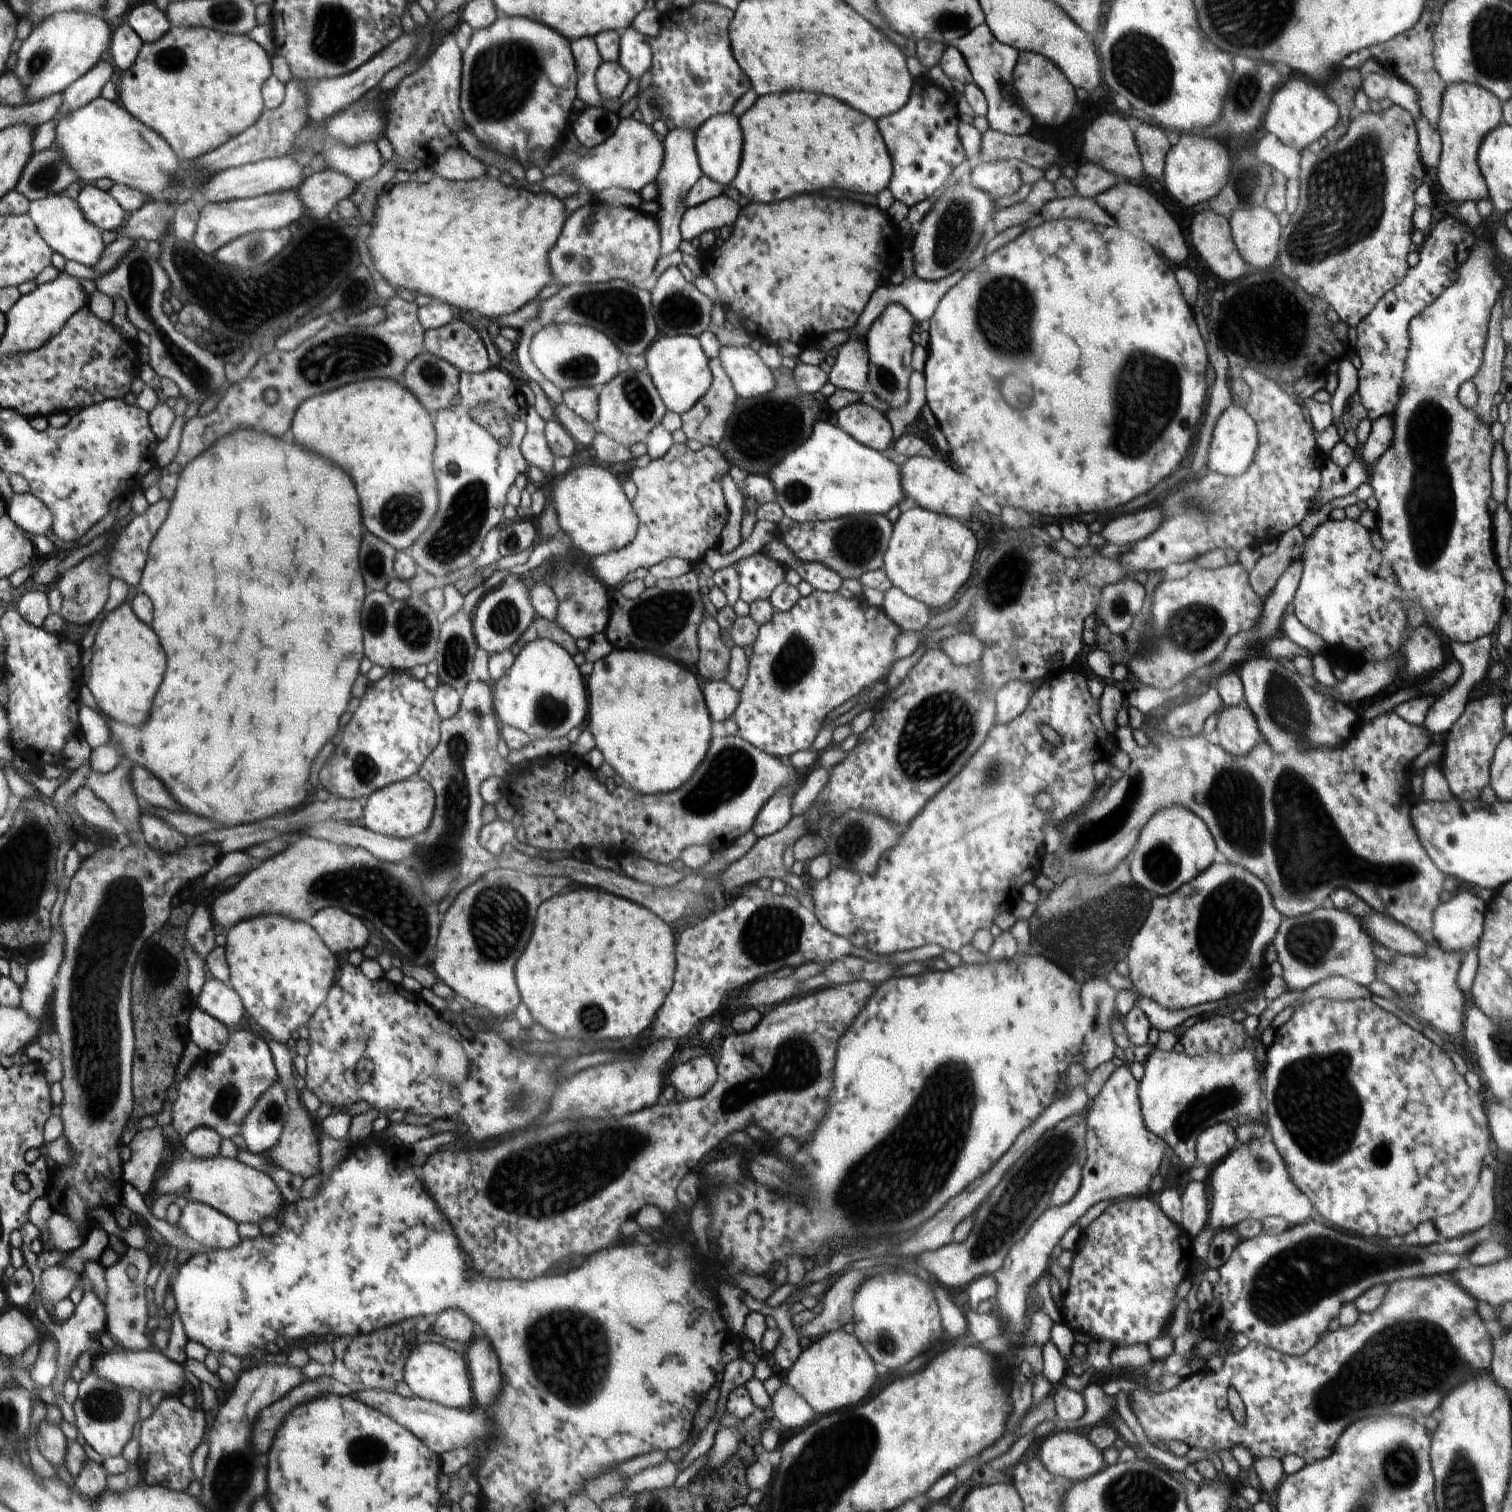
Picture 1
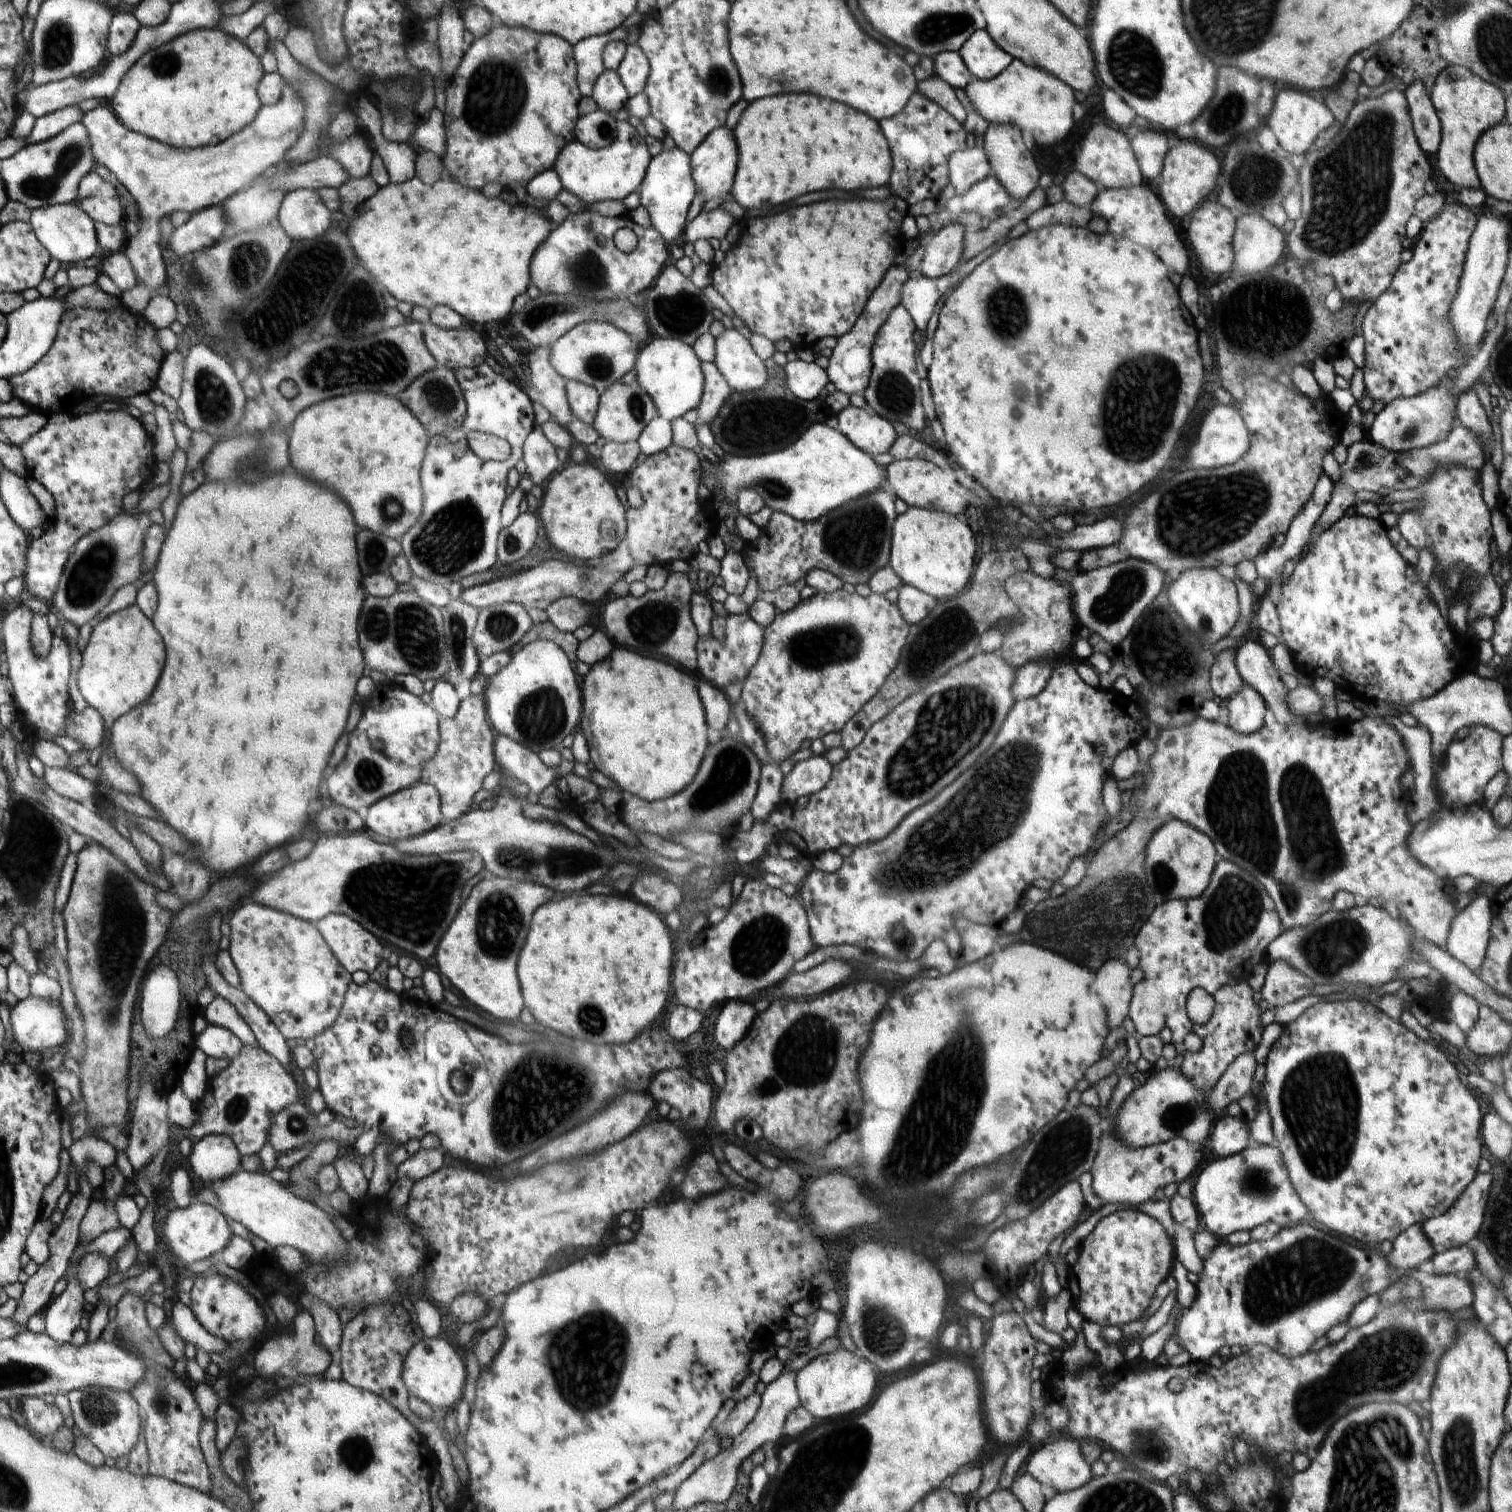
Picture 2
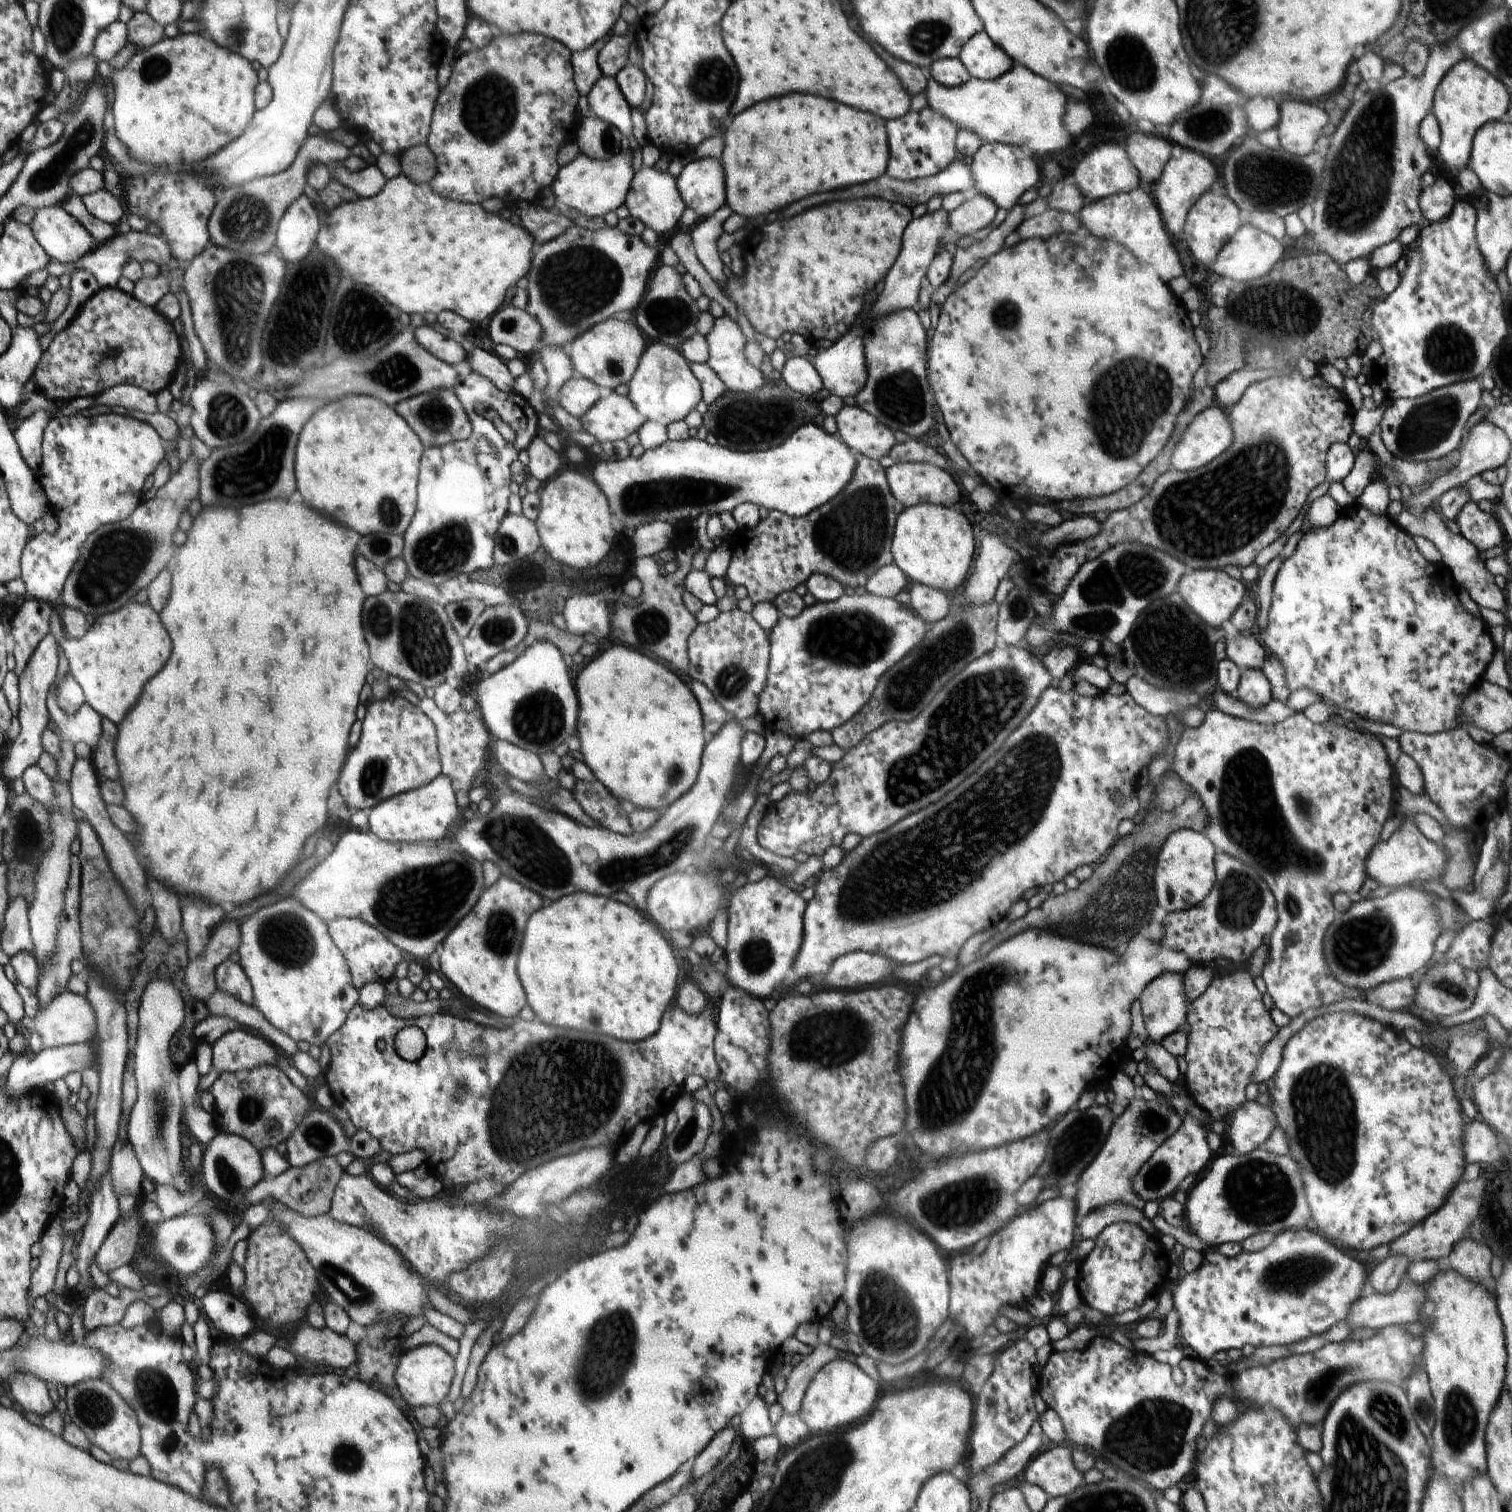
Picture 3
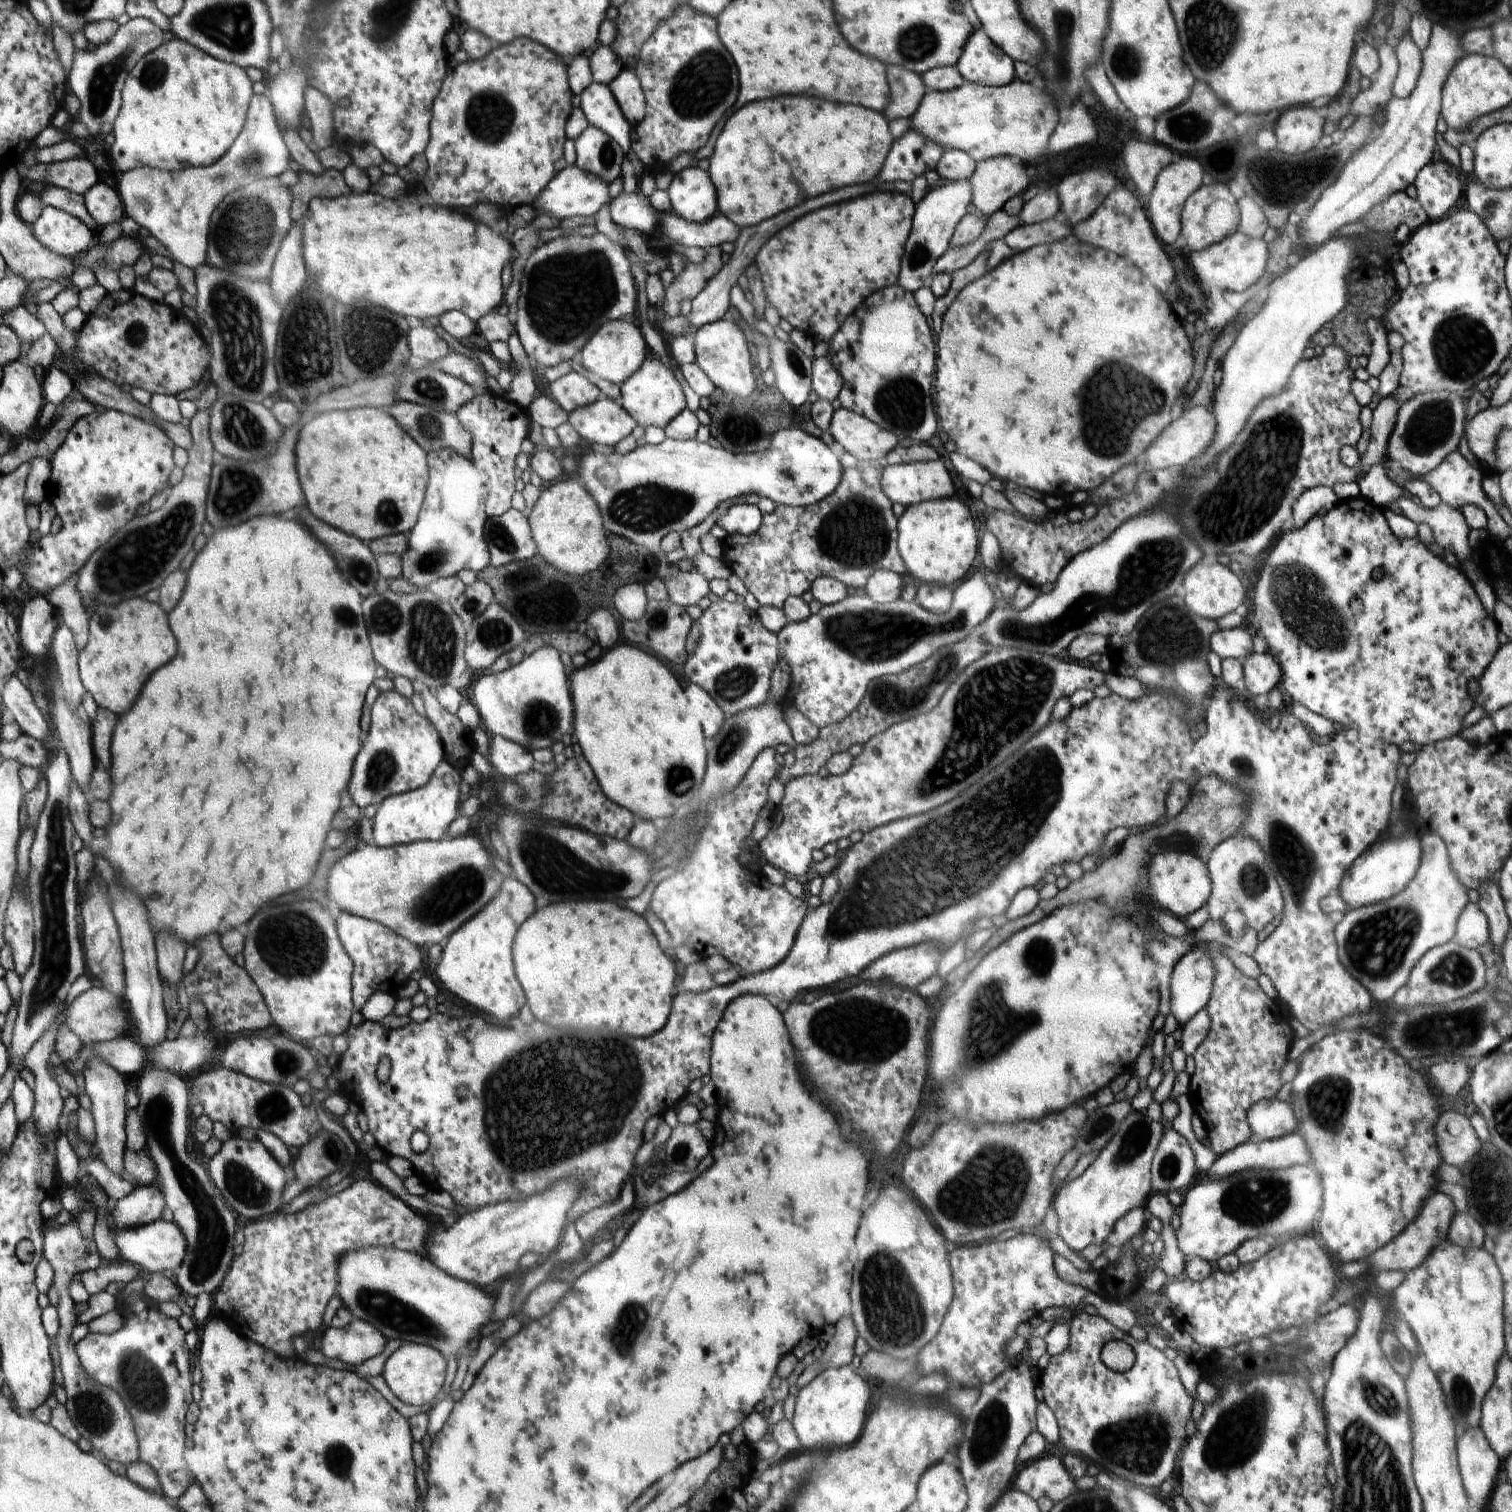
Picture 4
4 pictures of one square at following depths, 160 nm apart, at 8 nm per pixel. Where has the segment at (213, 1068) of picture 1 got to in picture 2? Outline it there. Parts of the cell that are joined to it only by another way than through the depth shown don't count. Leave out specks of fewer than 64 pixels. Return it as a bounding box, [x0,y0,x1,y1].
[192,1045,298,1155]

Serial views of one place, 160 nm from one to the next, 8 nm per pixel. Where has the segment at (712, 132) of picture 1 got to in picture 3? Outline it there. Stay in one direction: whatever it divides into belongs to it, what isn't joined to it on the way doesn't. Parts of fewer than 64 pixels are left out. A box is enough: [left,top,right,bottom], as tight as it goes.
[676,158,727,220]

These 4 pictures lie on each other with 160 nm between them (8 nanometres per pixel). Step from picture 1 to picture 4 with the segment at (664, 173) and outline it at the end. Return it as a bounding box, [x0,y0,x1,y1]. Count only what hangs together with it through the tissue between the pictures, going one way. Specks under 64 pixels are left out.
[609,190,659,234]

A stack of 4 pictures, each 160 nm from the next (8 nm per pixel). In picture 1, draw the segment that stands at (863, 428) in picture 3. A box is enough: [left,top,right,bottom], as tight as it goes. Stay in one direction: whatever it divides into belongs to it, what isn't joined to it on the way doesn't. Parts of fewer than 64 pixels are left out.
[836,403,894,452]

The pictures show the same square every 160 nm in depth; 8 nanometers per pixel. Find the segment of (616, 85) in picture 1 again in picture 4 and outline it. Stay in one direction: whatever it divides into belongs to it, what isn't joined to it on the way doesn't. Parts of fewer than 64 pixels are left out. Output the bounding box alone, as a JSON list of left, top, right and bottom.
[579,81,633,151]

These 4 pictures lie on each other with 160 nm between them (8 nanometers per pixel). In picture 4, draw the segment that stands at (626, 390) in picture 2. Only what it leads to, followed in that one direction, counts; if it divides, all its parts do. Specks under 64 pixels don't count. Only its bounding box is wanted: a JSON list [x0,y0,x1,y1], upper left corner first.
[569,397,638,446]

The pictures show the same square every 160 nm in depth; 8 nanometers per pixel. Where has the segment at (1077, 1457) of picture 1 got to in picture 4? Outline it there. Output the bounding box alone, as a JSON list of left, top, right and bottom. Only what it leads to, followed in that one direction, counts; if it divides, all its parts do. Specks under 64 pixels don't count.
[1015,1455,1074,1503]

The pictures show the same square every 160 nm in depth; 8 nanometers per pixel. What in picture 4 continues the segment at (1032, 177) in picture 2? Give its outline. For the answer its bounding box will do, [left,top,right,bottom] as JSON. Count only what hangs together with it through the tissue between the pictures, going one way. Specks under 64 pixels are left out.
[969,157,1030,215]

